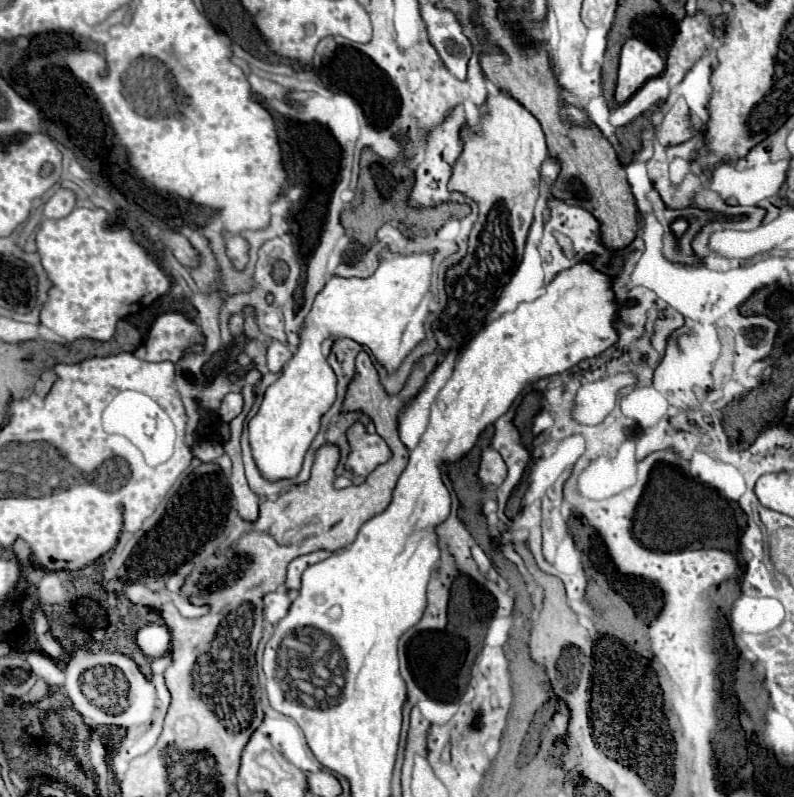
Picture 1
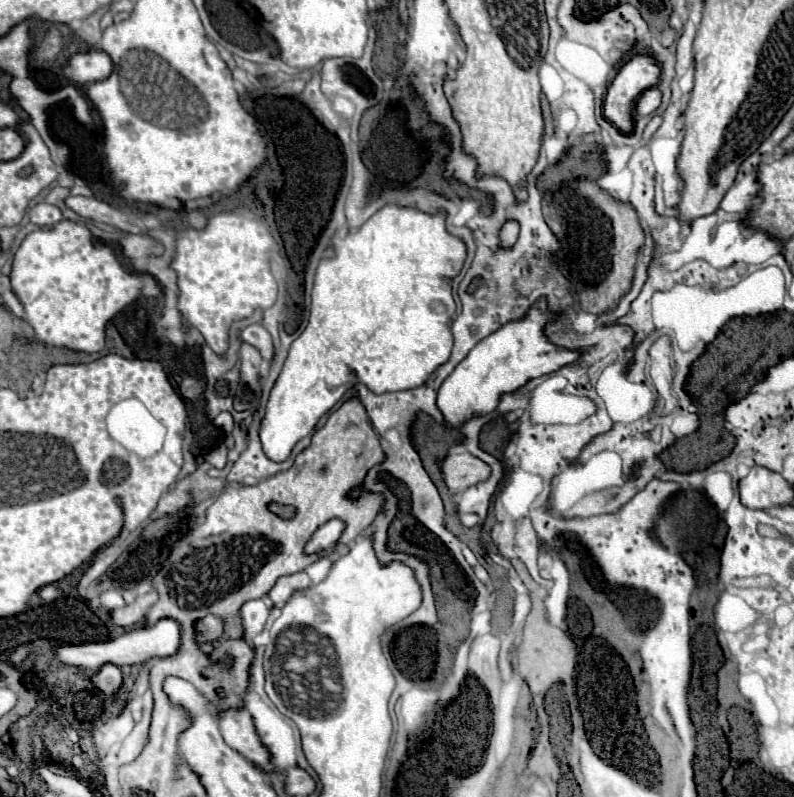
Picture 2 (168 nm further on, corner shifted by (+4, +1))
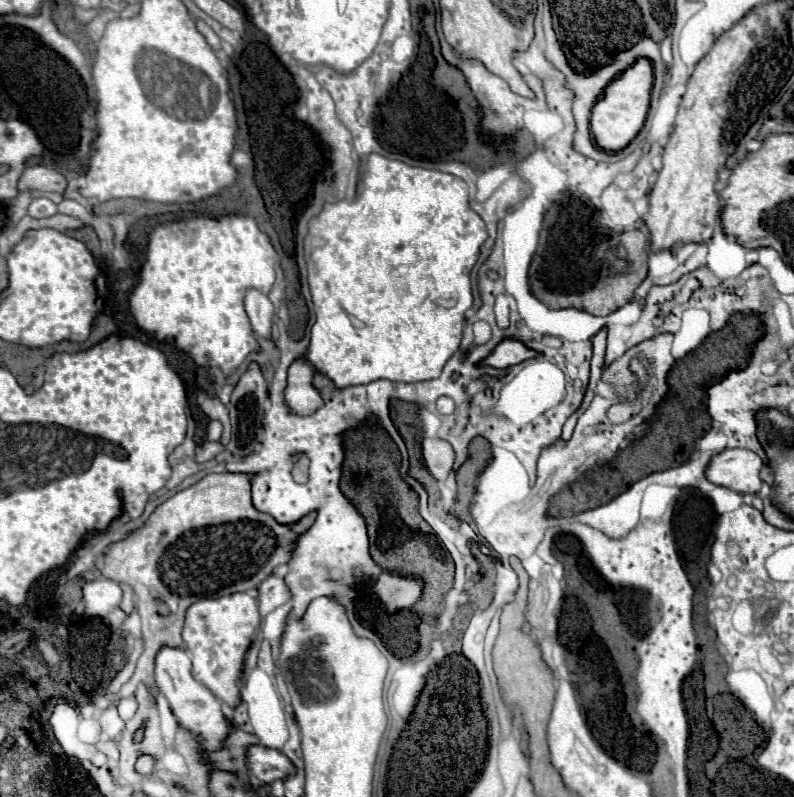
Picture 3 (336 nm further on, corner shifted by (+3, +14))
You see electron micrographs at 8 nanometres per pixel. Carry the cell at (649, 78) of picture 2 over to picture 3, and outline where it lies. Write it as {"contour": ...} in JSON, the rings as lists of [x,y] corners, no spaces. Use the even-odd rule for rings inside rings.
{"contour":[[[638,60],[638,64],[630,66],[610,88],[606,88],[606,96],[598,100],[598,104],[592,110],[590,118],[590,132],[596,142],[596,146],[604,152],[620,152],[624,150],[636,134],[642,130],[648,108],[650,108],[650,92],[652,92],[652,68],[648,60]]]}

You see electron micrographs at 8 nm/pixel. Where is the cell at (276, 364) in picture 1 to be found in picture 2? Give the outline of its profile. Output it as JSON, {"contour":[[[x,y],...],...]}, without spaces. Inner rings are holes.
{"contour":[[[259,323],[247,325],[241,331],[241,339],[247,341],[247,343],[251,343],[251,345],[255,345],[265,361],[271,361],[273,359],[273,341],[271,341],[269,331],[263,325],[259,325]]]}

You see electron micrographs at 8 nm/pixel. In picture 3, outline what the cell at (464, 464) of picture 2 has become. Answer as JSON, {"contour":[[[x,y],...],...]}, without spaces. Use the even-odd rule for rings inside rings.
{"contour":[[[424,438],[420,442],[420,446],[422,446],[422,458],[424,458],[426,470],[436,480],[446,480],[446,476],[452,470],[452,464],[454,464],[452,446],[440,438]]]}

